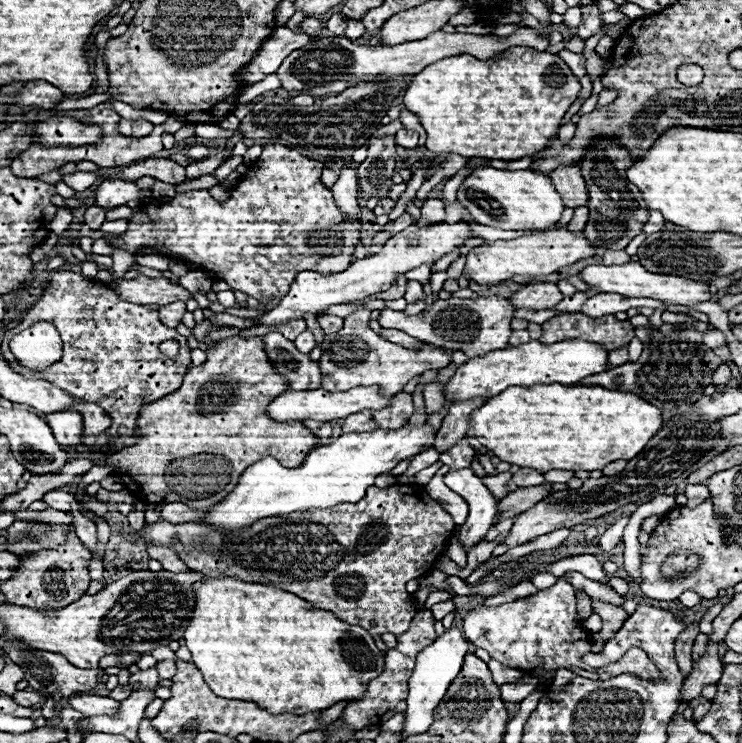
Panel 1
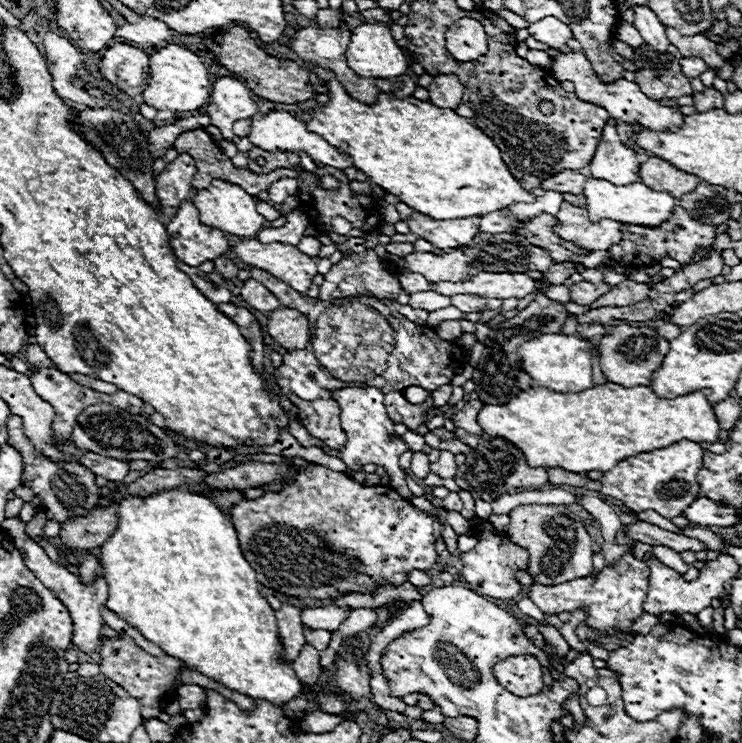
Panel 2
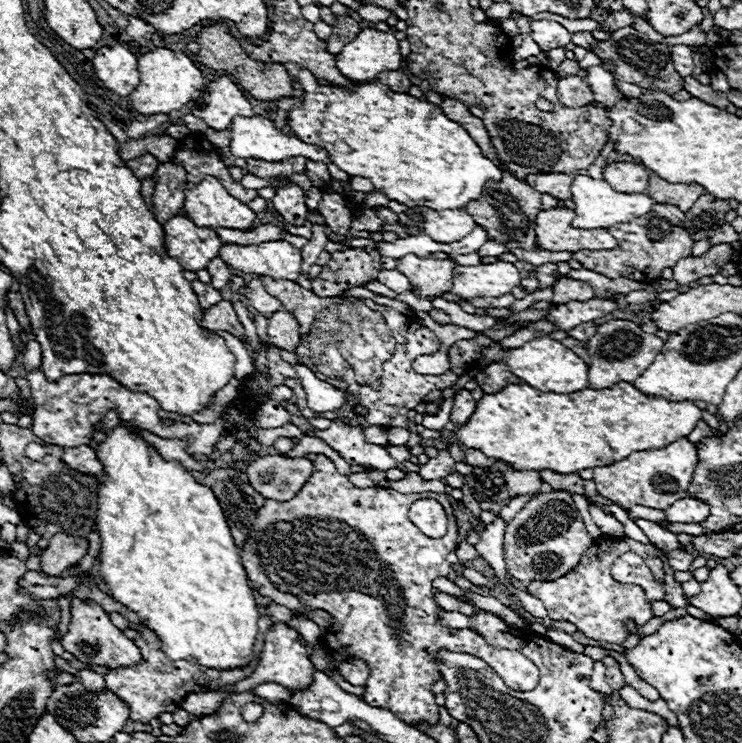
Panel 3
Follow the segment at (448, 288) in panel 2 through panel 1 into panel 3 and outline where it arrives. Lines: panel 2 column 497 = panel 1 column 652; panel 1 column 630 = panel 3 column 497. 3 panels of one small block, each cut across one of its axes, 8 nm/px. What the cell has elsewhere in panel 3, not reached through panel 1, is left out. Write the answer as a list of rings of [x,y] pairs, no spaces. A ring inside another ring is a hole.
[[[510,262],[478,264],[478,266],[456,266],[452,290],[460,298],[486,298],[510,294],[520,284],[520,274]]]

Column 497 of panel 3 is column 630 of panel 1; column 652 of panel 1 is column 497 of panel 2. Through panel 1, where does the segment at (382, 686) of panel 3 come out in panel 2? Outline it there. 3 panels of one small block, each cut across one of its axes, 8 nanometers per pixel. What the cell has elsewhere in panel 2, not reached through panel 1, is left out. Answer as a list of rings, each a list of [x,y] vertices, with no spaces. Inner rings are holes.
[[[514,656],[494,666],[496,680],[516,696],[534,696],[542,690],[542,666],[534,656]]]

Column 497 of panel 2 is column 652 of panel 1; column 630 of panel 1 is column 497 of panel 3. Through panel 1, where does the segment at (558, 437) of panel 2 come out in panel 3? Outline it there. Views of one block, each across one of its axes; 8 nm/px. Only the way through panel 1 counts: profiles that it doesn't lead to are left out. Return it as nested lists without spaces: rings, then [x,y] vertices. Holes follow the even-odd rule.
[[[618,382],[604,390],[586,388],[574,394],[540,392],[528,384],[510,384],[502,392],[484,394],[482,400],[478,400],[472,418],[456,432],[456,442],[462,448],[478,448],[490,458],[504,460],[516,470],[554,470],[558,474],[572,474],[584,468],[610,466],[632,452],[660,450],[680,436],[688,436],[698,420],[702,420],[702,410],[692,400],[670,402],[666,398],[646,396],[630,382]]]

